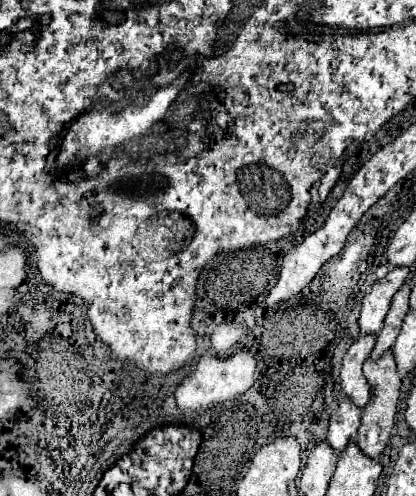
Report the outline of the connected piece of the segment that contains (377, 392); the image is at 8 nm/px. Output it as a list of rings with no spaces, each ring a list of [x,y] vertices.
[[[392,350],[384,352],[384,356],[380,356],[378,360],[368,358],[364,362],[364,376],[370,382],[370,402],[364,406],[364,414],[362,414],[362,424],[358,428],[358,436],[356,436],[356,444],[360,446],[360,450],[372,458],[378,458],[382,454],[382,450],[386,448],[388,440],[390,440],[390,432],[394,426],[394,416],[396,416],[396,400],[400,394],[400,378],[396,372],[396,360]]]

